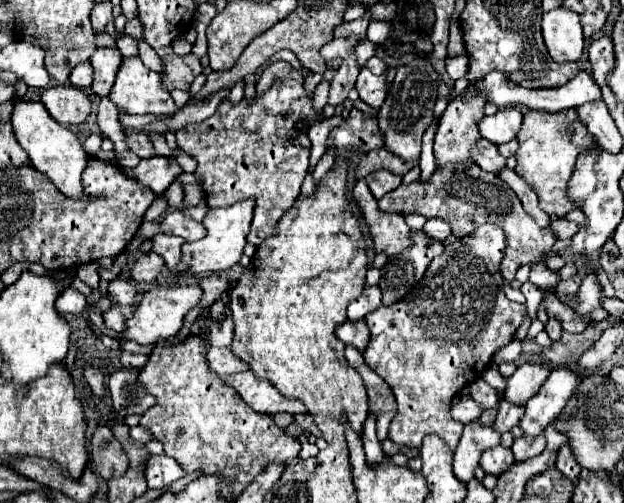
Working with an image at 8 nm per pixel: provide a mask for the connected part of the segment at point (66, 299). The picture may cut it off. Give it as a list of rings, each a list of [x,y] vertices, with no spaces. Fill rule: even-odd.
[[[65,288],[57,298],[55,306],[57,306],[57,312],[61,314],[79,314],[87,308],[87,298],[73,288]]]

